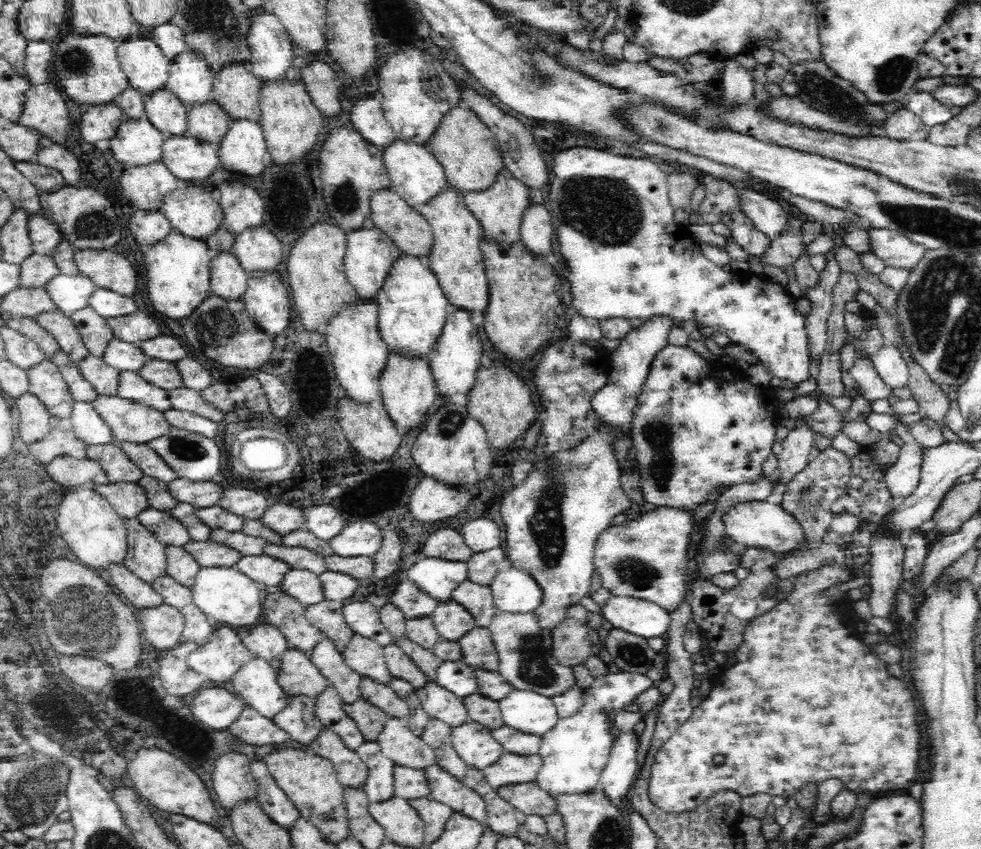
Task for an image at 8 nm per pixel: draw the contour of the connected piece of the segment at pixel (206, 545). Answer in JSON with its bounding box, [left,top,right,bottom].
[182,540,242,567]

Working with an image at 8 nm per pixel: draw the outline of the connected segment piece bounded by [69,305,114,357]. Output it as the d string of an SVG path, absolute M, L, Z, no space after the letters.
M90 306L73 312L70 316L74 327L81 334L81 339L90 354L102 357L106 345L112 340L113 330L108 325L106 319L96 314Z

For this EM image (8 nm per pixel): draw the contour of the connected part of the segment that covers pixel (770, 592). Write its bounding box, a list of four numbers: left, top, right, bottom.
[688,548,794,652]

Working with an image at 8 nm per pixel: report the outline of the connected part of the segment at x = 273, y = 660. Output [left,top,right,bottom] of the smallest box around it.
[241,619,288,672]

